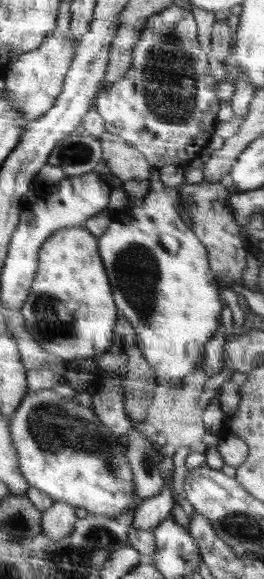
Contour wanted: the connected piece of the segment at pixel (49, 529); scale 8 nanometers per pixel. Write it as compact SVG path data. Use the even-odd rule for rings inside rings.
M57 500L56 504L42 511L42 533L54 541L72 535L79 520L75 514L76 508Z

